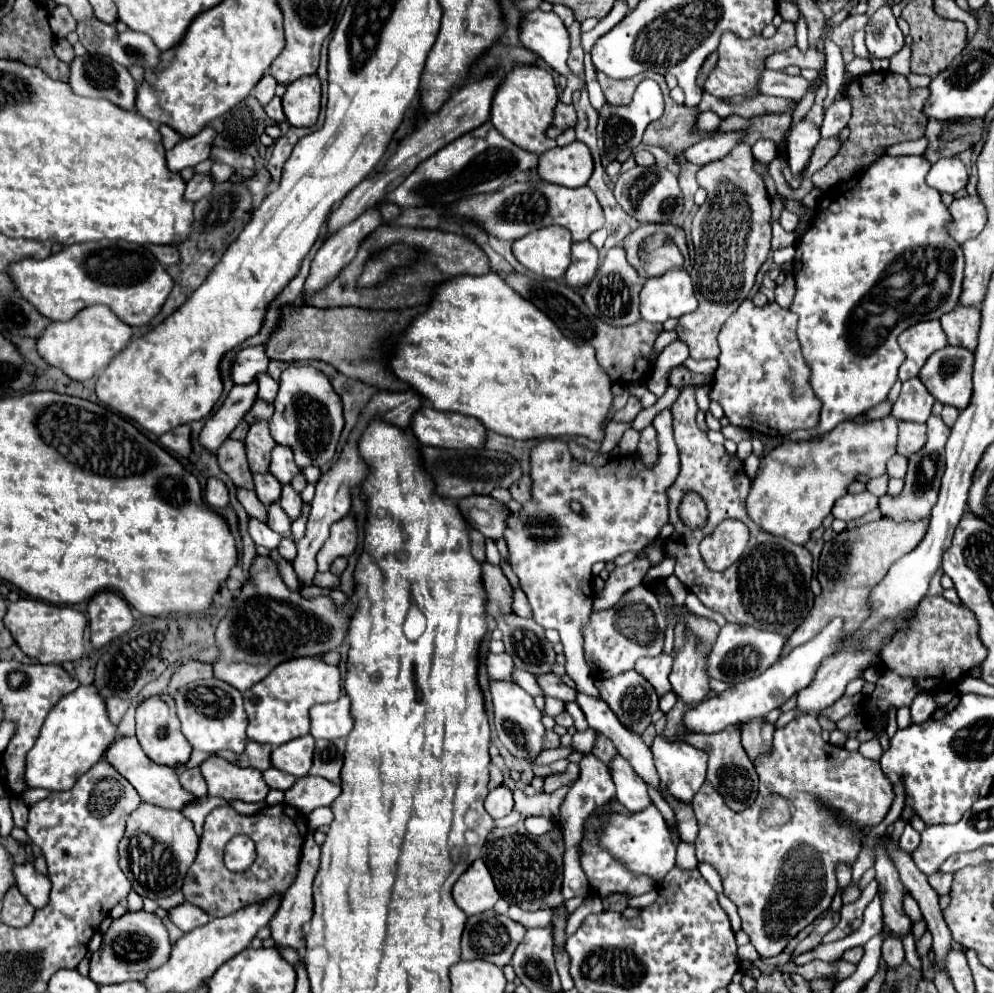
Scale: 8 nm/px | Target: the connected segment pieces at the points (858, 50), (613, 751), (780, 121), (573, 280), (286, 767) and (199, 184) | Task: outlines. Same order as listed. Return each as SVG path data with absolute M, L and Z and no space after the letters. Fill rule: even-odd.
M856 31L854 33L854 55L856 57L868 57L868 49L864 45L864 37L866 37L864 31Z
M598 735L596 749L592 749L592 753L608 767L608 765L612 763L612 759L618 755L618 749L612 745L612 741L608 741L606 737L600 737L600 735Z
M770 113L764 117L752 117L752 133L748 133L748 137L744 139L746 143L754 145L758 139L772 139L774 143L782 141L784 131L790 127L790 115L792 113Z
M574 243L572 245L572 263L564 275L568 287L586 287L594 277L598 265L598 249L590 243Z
M304 735L298 737L296 741L288 741L276 747L272 751L272 765L294 777L304 777L312 767L312 755L314 755L314 737Z
M196 173L190 181L188 181L188 187L186 187L186 193L184 193L184 199L188 201L200 201L200 197L206 197L214 187L214 177L210 173Z

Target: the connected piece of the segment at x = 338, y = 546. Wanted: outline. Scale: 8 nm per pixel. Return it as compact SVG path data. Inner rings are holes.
M346 515L344 519L336 521L330 529L330 537L324 543L324 547L318 551L316 561L318 561L318 571L330 571L330 565L336 557L348 557L356 549L356 523L352 515Z

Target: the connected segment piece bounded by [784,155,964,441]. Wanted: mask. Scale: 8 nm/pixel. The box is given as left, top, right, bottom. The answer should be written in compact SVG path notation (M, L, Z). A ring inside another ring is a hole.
M882 155L856 177L826 191L820 199L812 229L798 239L794 259L796 297L790 311L796 311L800 317L798 341L812 369L810 385L822 401L822 413L814 429L790 431L784 437L800 441L824 435L840 421L862 415L882 403L898 379L898 367L904 361L896 337L910 325L940 319L958 305L964 255L962 247L946 229L952 219L948 207L940 201L940 193L924 181L928 171L930 163L924 161L924 157Z

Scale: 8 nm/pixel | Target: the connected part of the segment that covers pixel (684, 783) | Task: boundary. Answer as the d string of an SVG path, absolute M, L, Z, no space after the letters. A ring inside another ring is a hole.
M660 735L652 743L652 753L660 773L660 785L676 799L690 803L706 779L708 755L688 743L672 743Z

